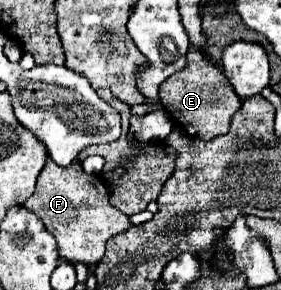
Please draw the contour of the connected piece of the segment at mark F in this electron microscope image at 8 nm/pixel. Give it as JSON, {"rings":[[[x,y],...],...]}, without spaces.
{"rings":[[[48,157],[44,169],[38,175],[36,191],[24,201],[24,207],[44,221],[46,229],[58,243],[60,257],[70,263],[80,261],[84,265],[96,265],[104,255],[106,241],[132,227],[128,217],[110,205],[106,183],[98,175],[84,173],[78,161],[68,167],[58,167]]]}

